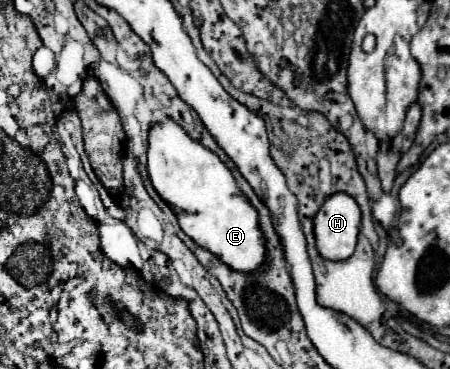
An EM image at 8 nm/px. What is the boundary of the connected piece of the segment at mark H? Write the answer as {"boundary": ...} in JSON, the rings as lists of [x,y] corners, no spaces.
{"boundary":[[[346,193],[330,195],[314,217],[316,249],[324,259],[342,261],[354,253],[360,227],[360,209]]]}

